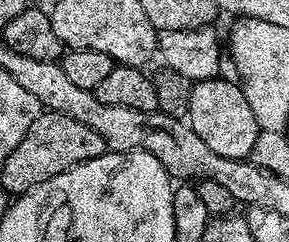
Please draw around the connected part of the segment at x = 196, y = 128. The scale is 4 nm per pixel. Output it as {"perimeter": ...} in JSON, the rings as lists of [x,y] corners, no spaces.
{"perimeter":[[[227,77],[207,78],[192,83],[190,92],[190,108],[186,119],[194,133],[206,140],[206,145],[218,152],[218,156],[247,159],[254,148],[254,140],[260,135],[258,120],[254,120],[254,112],[242,88],[235,82],[227,82]]]}

